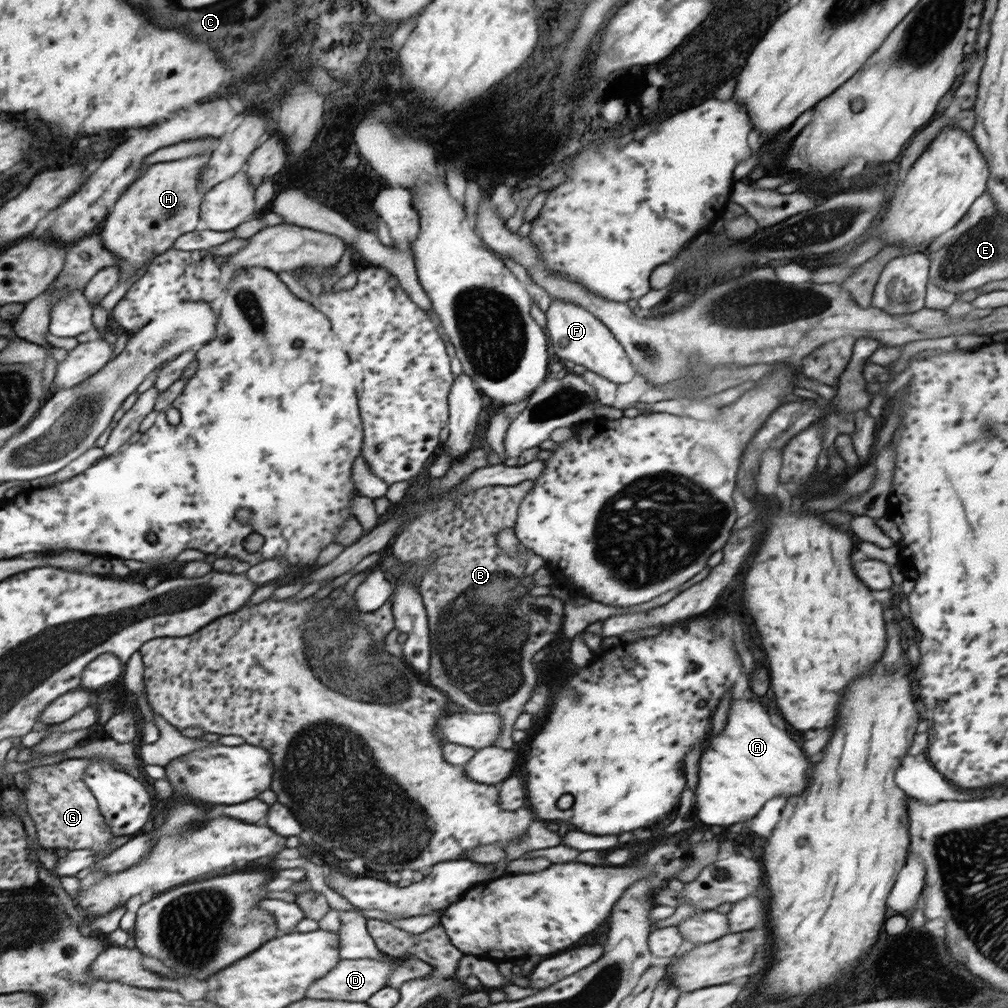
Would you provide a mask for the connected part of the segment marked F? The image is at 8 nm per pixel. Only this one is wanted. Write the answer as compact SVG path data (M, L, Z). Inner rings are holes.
M551 300L549 308L544 313L545 330L552 341L557 361L569 360L573 364L579 364L587 371L595 372L616 385L625 384L627 380L633 378L635 372L629 360L625 358L624 347L600 319L591 316L591 313L581 306L563 300Z

